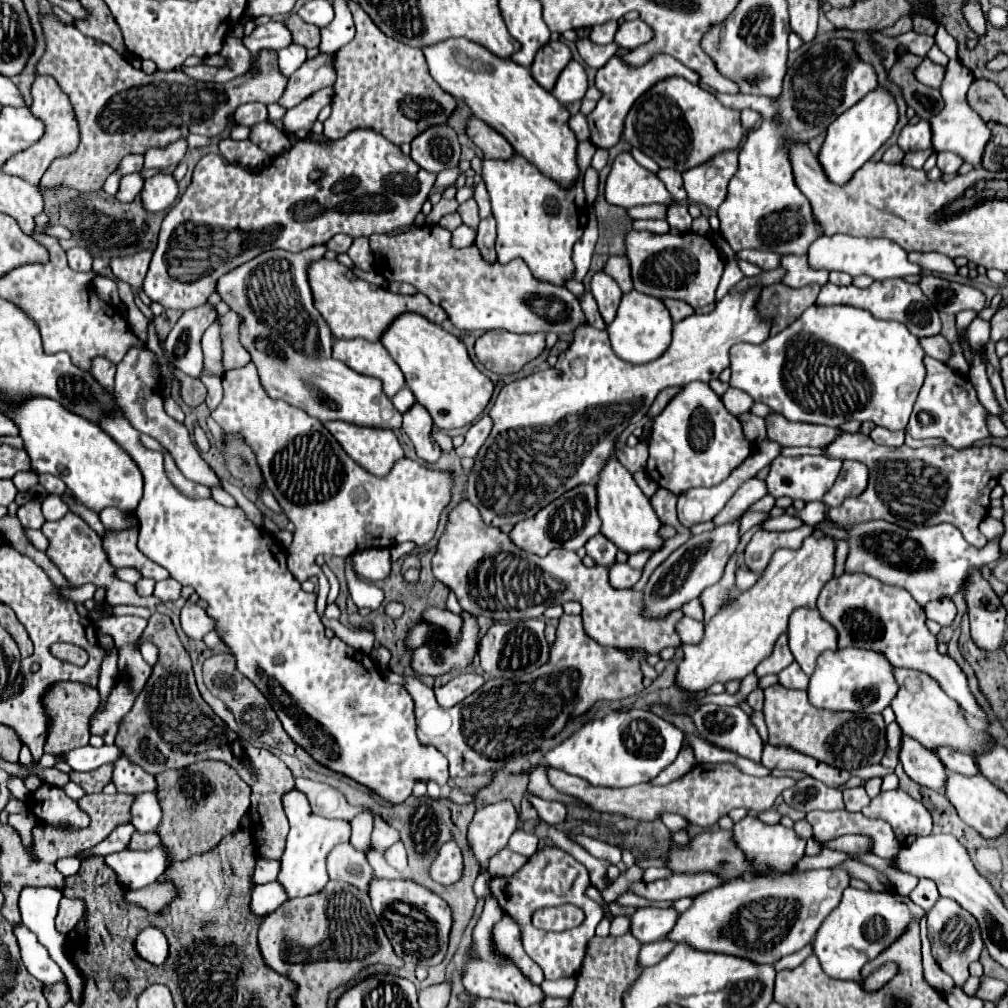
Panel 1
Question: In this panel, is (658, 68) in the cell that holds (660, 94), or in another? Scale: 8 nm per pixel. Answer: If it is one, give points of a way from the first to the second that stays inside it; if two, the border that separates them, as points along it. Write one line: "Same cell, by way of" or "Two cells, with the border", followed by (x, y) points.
Two cells, with the border (622, 133), (626, 116), (630, 108), (633, 107), (634, 102), (660, 80), (680, 77), (688, 80), (688, 82), (700, 84)

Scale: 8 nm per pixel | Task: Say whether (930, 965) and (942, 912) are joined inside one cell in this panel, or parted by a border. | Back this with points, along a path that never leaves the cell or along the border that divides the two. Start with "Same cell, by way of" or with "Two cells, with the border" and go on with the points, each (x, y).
Two cells, with the border (925, 917), (927, 919), (927, 935), (931, 942), (932, 954), (938, 961), (939, 967), (944, 972), (947, 972), (951, 979), (954, 979), (955, 986)

